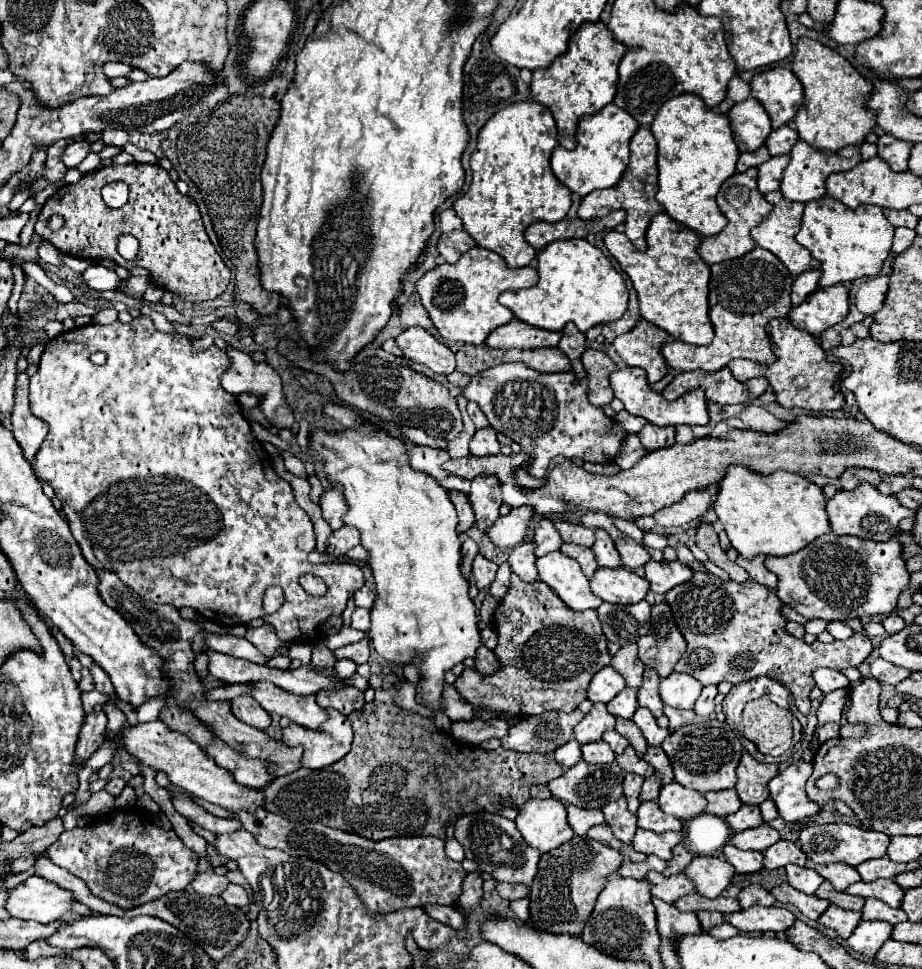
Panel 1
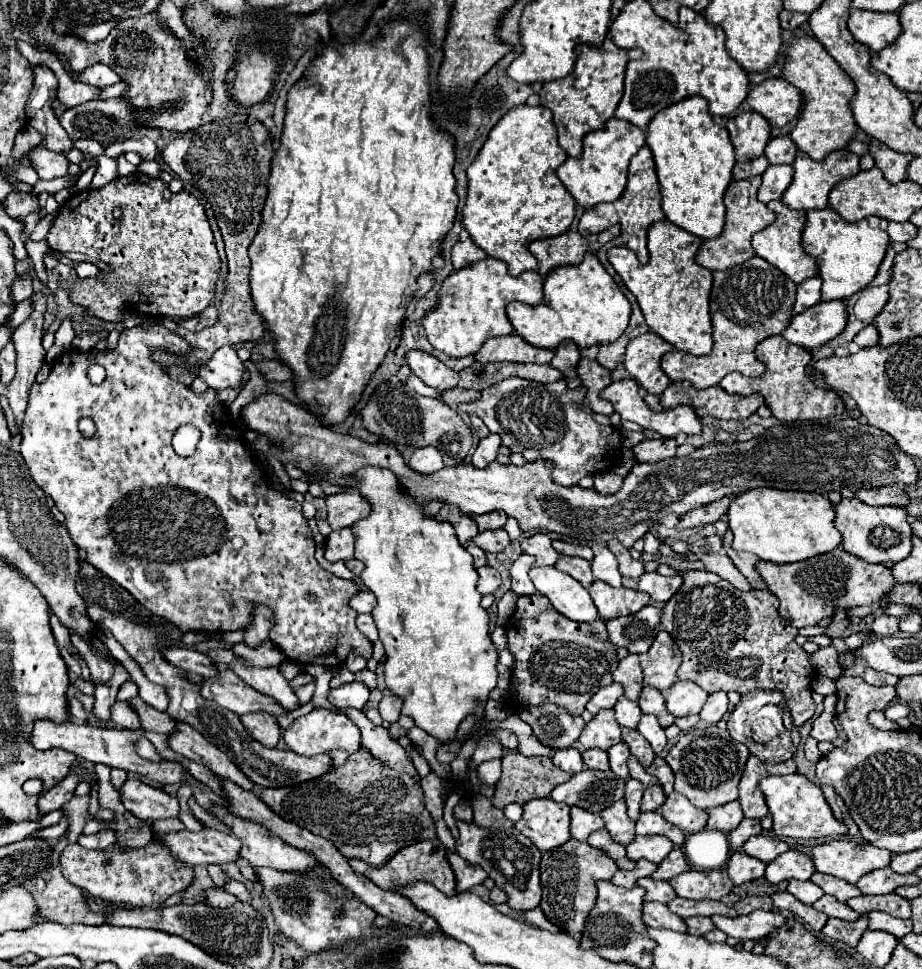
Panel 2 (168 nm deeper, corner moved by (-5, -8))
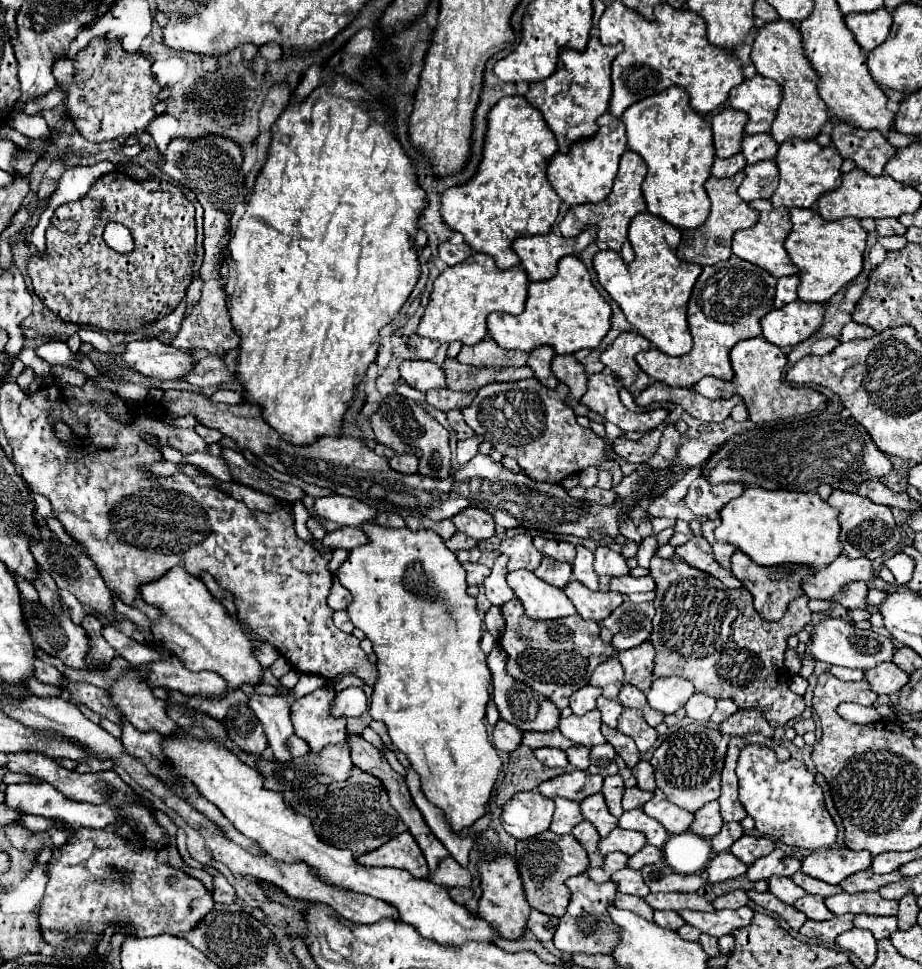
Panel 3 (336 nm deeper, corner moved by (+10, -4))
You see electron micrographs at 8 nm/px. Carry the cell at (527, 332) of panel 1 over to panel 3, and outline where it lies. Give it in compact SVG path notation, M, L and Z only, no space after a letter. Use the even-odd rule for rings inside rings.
M484 339L472 347L462 347L456 357L464 365L496 365L496 367L522 367L528 361L526 351L508 351L502 349L494 339Z

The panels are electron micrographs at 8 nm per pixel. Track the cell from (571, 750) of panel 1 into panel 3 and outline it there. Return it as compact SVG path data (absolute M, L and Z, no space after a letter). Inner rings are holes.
M544 747L544 749L536 749L534 751L538 761L542 761L544 765L548 767L566 767L568 765L568 759L566 759L566 753L562 749L554 749L554 747Z

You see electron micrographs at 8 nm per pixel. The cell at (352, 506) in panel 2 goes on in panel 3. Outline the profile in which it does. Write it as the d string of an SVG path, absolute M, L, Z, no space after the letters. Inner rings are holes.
M342 495L316 499L314 509L318 517L334 521L338 525L360 525L362 521L376 517L376 509L372 509L370 505L364 505L354 497L342 497Z

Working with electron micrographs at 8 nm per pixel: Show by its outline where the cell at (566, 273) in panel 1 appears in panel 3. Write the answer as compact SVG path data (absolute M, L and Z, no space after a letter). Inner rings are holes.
M568 255L560 260L552 279L530 283L526 309L520 315L498 311L488 315L488 331L504 349L532 351L540 345L552 345L556 353L576 353L580 349L594 349L600 345L610 331L610 317L612 309L592 285L584 263L576 255Z

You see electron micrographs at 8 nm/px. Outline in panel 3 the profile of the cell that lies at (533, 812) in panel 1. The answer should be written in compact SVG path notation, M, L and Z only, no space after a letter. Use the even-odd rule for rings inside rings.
M538 791L516 793L502 809L502 825L514 839L530 839L550 827L554 815L554 801Z

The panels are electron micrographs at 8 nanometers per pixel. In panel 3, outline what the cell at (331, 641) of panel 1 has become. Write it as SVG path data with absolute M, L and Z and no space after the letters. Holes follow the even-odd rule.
M374 519L364 521L360 529L364 529L368 543L352 549L336 575L354 597L346 609L350 621L372 641L378 657L378 679L370 699L370 715L386 723L392 743L420 775L422 793L444 811L448 823L458 833L486 813L502 767L484 727L484 709L490 697L488 687L492 677L486 655L480 649L482 619L476 611L476 599L466 595L464 567L432 529L386 529L376 525Z

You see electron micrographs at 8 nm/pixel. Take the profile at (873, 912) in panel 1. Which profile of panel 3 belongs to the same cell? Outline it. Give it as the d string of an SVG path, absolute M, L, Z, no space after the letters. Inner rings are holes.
M856 915L854 927L868 929L876 939L890 937L898 929L896 917L878 917L878 915Z

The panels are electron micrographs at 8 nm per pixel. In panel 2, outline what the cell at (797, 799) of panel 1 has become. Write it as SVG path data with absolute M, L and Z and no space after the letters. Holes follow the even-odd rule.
M771 775L759 781L759 789L765 795L769 815L773 817L773 833L777 837L793 839L819 839L819 837L841 837L847 835L847 825L837 821L831 807L825 801L823 791L805 775Z

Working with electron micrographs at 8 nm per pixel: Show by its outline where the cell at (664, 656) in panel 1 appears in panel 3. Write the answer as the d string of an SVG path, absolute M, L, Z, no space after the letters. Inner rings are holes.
M644 641L634 649L620 651L618 659L620 659L624 673L626 673L624 681L642 689L642 691L648 691L652 685L654 657L656 657L656 649L652 647L650 641Z

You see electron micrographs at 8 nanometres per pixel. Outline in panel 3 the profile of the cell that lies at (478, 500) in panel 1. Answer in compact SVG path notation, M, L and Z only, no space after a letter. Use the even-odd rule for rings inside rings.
M478 507L464 509L464 513L458 513L456 517L452 517L452 521L458 531L462 531L468 537L474 537L478 541L494 535L494 521L486 509L478 509Z

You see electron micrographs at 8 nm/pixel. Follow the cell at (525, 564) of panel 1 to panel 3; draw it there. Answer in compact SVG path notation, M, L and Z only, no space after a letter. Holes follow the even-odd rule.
M500 555L492 567L492 573L484 581L486 597L496 607L502 607L506 601L514 599L514 591L508 587L508 581L506 581L506 573L508 573L506 563L508 563L508 557Z

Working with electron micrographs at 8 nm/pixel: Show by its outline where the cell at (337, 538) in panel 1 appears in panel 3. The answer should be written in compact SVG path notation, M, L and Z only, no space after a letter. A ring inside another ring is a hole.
M340 527L336 531L330 531L326 533L326 537L322 539L322 545L326 549L354 549L358 547L360 543L364 545L366 537L364 537L364 531L360 527Z

